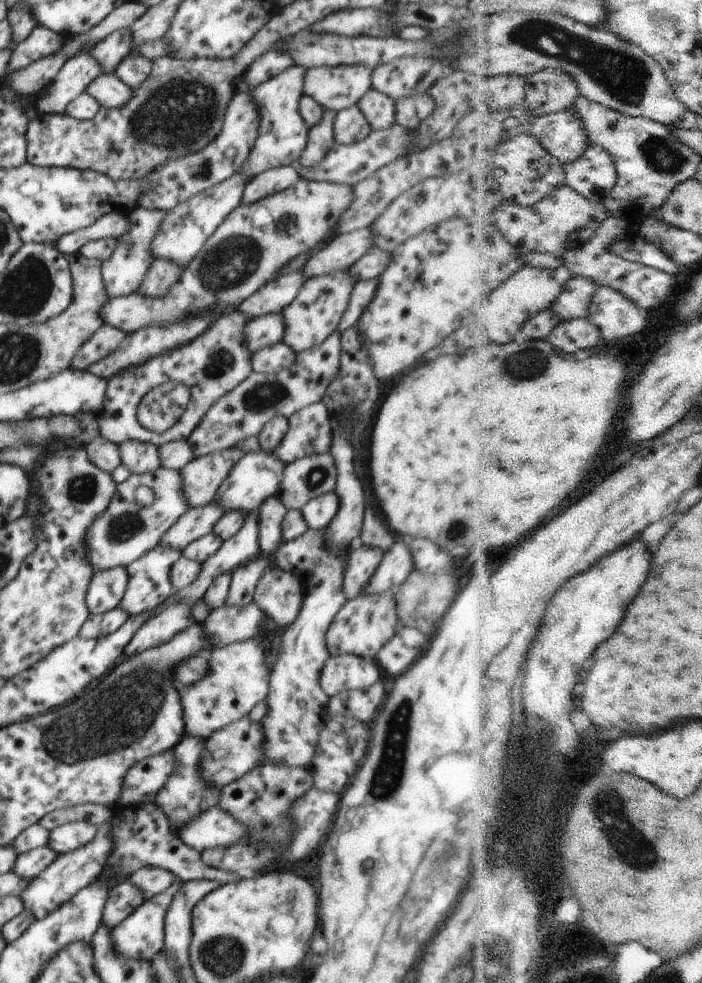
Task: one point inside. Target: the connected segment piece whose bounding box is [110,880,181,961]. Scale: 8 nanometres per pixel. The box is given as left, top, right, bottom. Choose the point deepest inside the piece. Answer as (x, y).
(141, 935)

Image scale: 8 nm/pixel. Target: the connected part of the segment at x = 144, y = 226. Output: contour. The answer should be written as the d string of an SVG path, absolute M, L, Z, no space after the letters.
M138 206L128 214L130 227L129 232L117 240L117 248L109 260L101 262L102 281L108 298L126 297L136 292L145 280L154 258L151 256L149 243L153 240L156 232L161 227L162 220L166 217L166 211L146 209Z

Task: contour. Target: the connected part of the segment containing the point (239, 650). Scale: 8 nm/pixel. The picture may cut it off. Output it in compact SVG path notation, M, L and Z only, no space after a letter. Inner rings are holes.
M259 636L222 648L216 647L209 652L206 676L180 688L186 734L208 738L212 732L246 716L258 702L266 700L270 668L266 666L266 662L262 662L264 652L264 638Z

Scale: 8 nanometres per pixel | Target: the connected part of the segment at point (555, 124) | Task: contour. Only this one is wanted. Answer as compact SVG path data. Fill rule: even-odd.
M575 107L538 118L531 133L546 145L552 156L560 158L562 166L574 164L582 158L591 145L579 110Z

